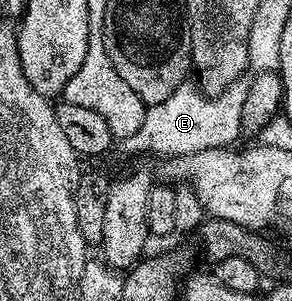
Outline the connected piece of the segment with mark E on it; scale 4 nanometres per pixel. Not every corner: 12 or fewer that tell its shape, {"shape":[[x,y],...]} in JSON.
{"shape":[[186,82],[144,109],[128,152],[235,145],[243,102]]}

